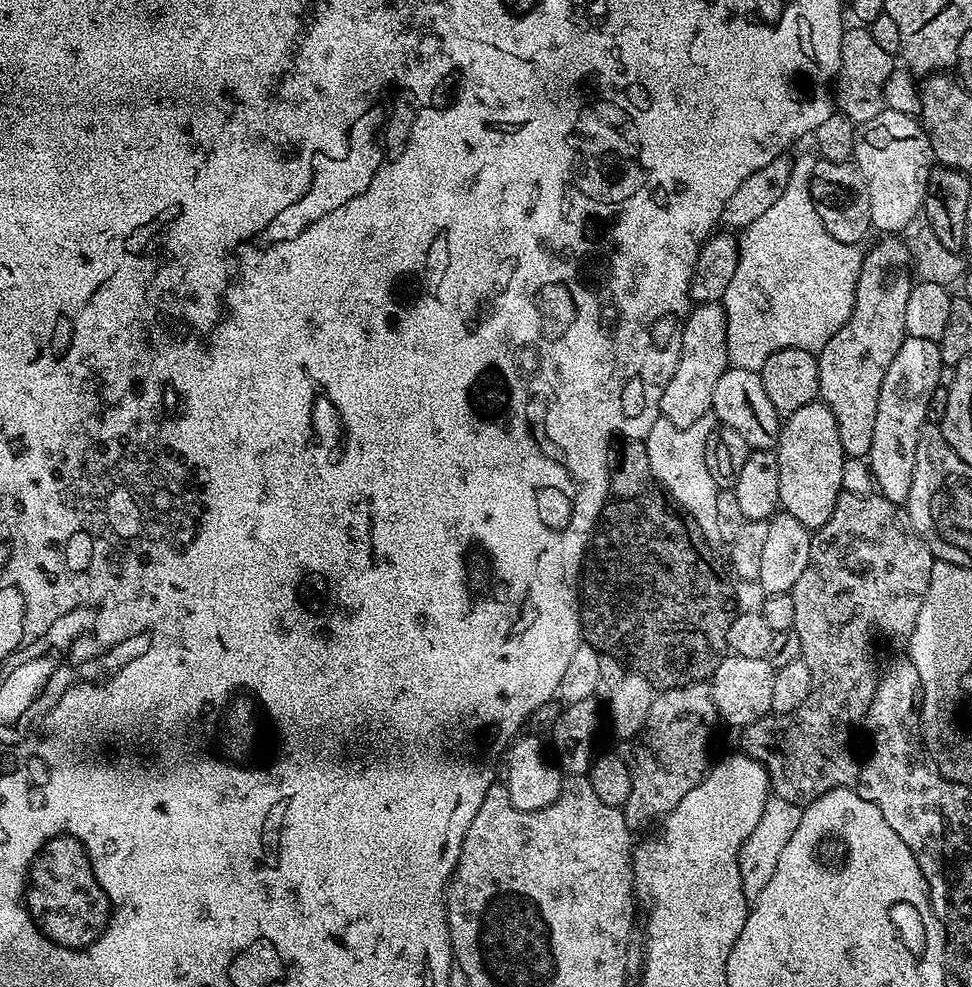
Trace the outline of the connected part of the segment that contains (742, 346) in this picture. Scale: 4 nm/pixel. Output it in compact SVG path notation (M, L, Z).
M815 155L795 157L790 182L786 182L786 190L782 190L778 202L774 202L774 206L770 206L758 222L743 229L739 237L740 257L734 278L730 278L730 286L726 286L722 297L728 363L733 368L758 370L776 348L801 348L819 354L826 342L830 342L830 338L834 338L834 334L838 334L840 327L850 318L864 252L860 244L843 244L830 238L826 226L822 226L822 218L818 218L812 205L808 185L816 162Z

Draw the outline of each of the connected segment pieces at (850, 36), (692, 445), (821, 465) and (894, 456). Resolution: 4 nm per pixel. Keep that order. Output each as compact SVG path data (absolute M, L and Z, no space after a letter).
M864 26L845 27L842 38L840 69L836 71L834 81L834 104L839 115L859 126L870 122L878 113L884 111L884 87L886 78L890 78L894 67L893 53L882 50L874 42L871 31Z
M711 415L698 418L696 422L685 428L663 418L654 422L654 426L646 433L646 443L650 454L650 470L655 483L671 496L675 503L689 512L698 526L709 538L717 537L717 503L721 489L716 487L714 478L710 478L710 470L706 470L704 447L710 430L714 427Z
M813 402L802 406L802 410L787 413L774 451L778 458L780 508L798 518L798 522L809 530L826 526L826 522L830 522L830 514L834 514L834 502L838 502L845 487L846 463L842 442L838 438L838 426L827 404Z
M905 335L890 366L886 366L882 390L878 390L874 440L870 442L866 457L866 463L872 467L872 476L880 487L877 488L879 495L898 505L903 505L910 494L910 482L914 478L914 450L918 448L918 434L920 427L926 423L926 406L935 388L933 341Z

